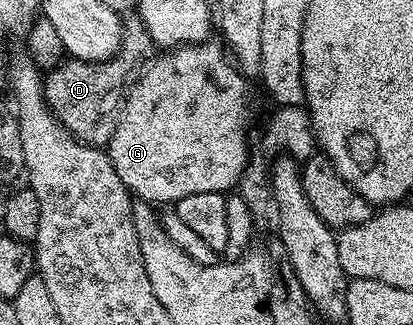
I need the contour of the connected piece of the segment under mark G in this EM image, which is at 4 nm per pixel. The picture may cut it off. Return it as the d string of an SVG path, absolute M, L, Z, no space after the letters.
M214 40L179 45L163 52L163 57L156 58L125 94L108 152L124 187L141 201L177 203L184 195L200 195L204 191L229 194L241 179L252 152L251 146L246 146L248 81L228 56L223 42Z

